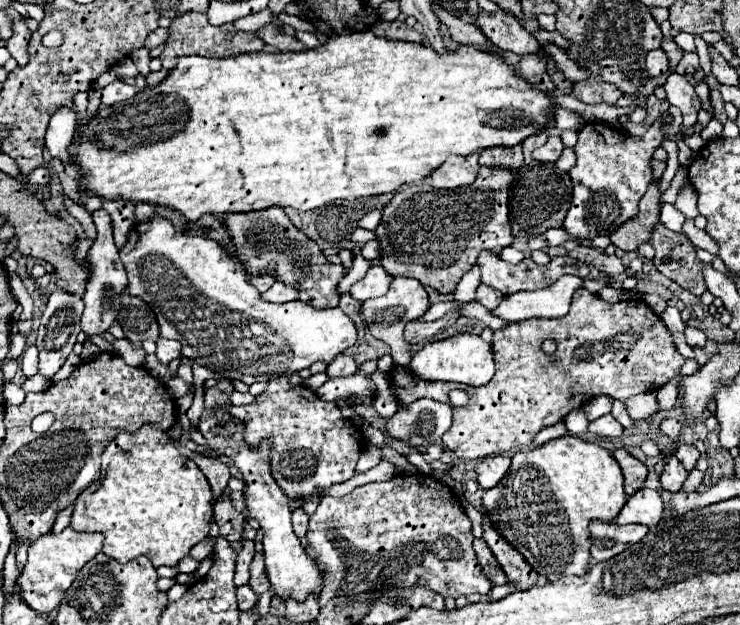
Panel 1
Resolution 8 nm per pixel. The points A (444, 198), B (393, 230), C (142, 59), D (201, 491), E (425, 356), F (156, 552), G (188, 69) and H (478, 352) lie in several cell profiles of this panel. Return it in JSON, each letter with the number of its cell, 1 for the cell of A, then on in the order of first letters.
{"A":1,"B":1,"C":2,"D":3,"E":4,"F":3,"G":5,"H":4}

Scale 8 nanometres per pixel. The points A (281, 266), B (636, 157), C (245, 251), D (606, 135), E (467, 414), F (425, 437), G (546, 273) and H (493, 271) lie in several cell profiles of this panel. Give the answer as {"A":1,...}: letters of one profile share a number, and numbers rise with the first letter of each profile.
{"A":1,"B":2,"C":1,"D":2,"E":3,"F":4,"G":5,"H":5}

